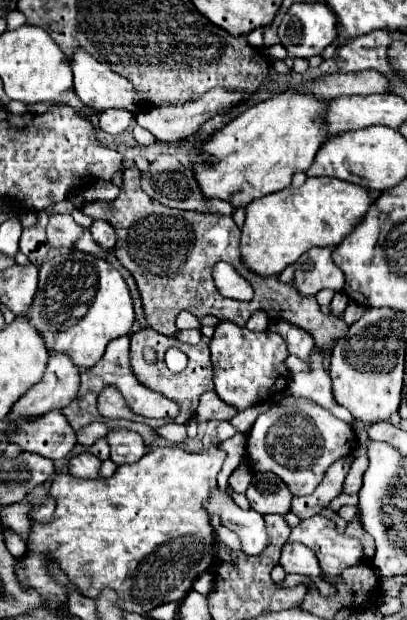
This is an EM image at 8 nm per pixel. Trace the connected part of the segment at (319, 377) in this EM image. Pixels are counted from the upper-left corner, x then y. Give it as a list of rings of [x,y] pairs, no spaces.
[[[320,347],[312,349],[312,353],[310,353],[310,367],[312,367],[310,373],[296,373],[296,375],[292,375],[292,383],[288,385],[288,393],[294,395],[294,397],[312,399],[318,405],[328,407],[338,419],[344,419],[346,423],[356,427],[354,425],[354,417],[350,415],[350,411],[340,407],[334,401],[332,381],[330,381],[328,371],[322,365],[322,349]]]

